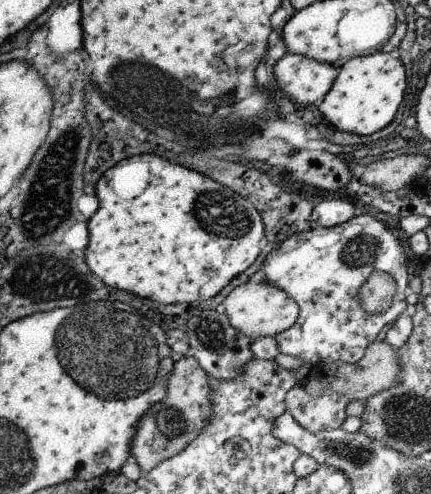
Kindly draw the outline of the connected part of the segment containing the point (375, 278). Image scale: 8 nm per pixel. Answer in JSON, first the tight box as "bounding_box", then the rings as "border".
{"bounding_box":[356,271,396,317],"border":[[[372,271],[364,281],[364,285],[358,289],[356,297],[360,305],[366,305],[364,307],[366,317],[372,317],[388,311],[388,307],[392,305],[394,293],[396,293],[396,281],[388,273]]]}

